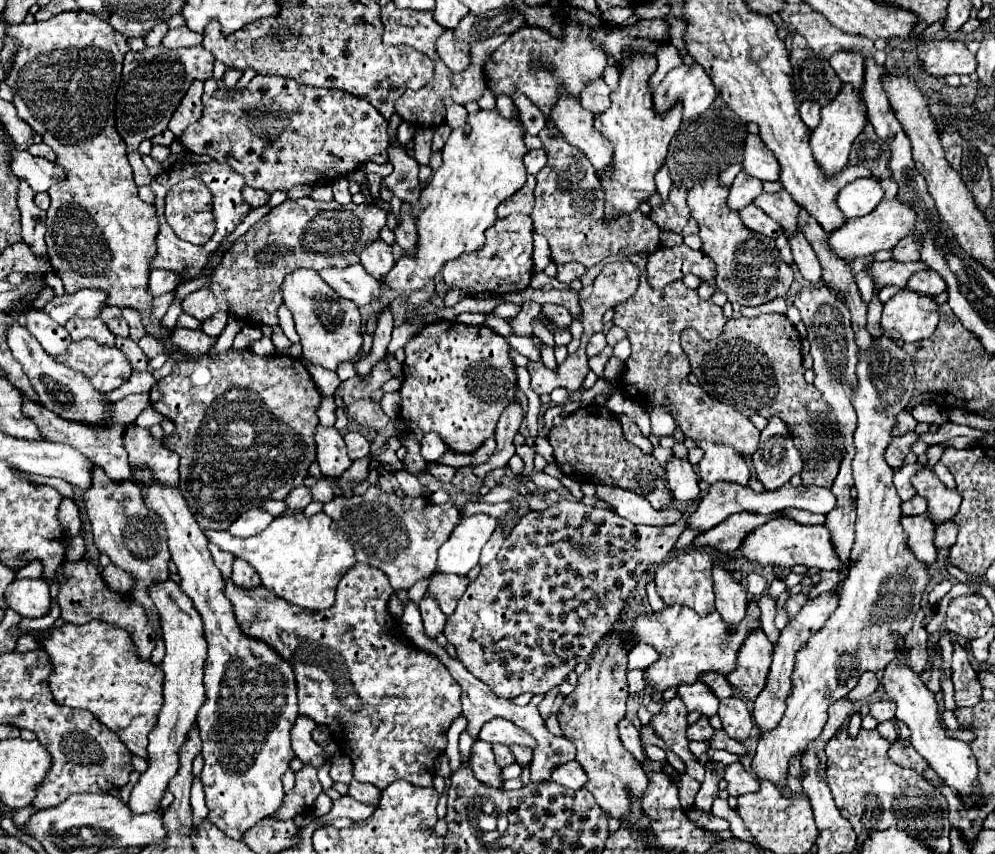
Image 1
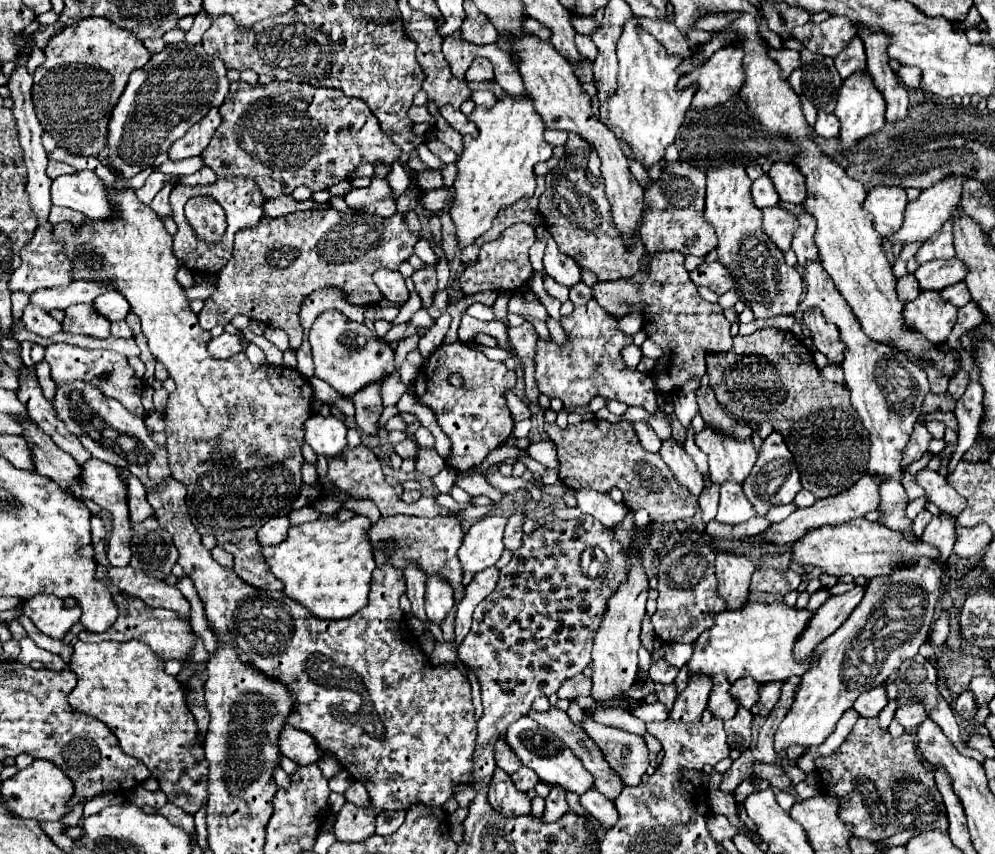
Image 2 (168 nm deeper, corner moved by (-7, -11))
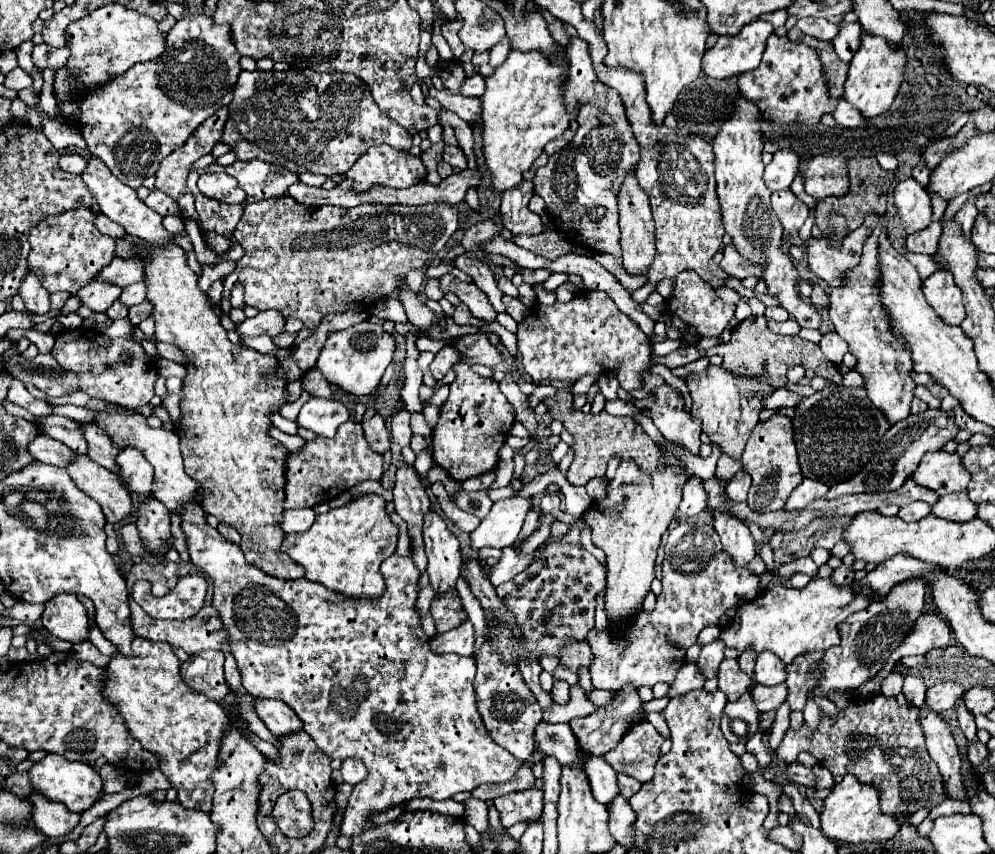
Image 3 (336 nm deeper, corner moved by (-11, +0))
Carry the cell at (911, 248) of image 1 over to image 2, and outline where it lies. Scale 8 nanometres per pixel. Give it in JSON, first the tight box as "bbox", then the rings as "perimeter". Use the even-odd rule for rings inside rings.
{"bbox":[915,218,955,264],"perimeter":[[[953,218],[947,220],[947,224],[943,224],[943,228],[931,236],[931,240],[927,240],[919,252],[915,254],[917,264],[929,262],[933,258],[953,258],[955,256],[955,246],[953,246]]]}

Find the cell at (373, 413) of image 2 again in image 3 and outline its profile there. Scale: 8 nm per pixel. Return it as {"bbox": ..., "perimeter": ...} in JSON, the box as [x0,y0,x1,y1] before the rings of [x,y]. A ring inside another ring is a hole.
{"bbox":[361,413,391,453],"perimeter":[[[377,413],[369,421],[363,421],[361,425],[363,425],[365,439],[371,445],[371,449],[375,449],[377,453],[385,453],[389,449],[389,445],[391,445],[389,433],[387,433],[387,427],[385,427],[385,419]]]}

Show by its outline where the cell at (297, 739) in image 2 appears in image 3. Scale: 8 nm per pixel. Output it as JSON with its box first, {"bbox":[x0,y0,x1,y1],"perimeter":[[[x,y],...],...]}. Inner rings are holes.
{"bbox":[255,699,303,737],"perimeter":[[[257,699],[255,701],[255,711],[257,711],[259,719],[267,725],[267,729],[277,737],[297,733],[297,731],[303,729],[295,711],[291,711],[279,699]]]}

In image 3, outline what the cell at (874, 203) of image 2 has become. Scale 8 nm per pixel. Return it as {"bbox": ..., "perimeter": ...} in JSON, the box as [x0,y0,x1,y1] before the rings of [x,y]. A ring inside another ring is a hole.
{"bbox":[893,179,931,233],"perimeter":[[[915,179],[899,181],[893,191],[897,215],[905,233],[915,233],[931,223],[931,199]]]}

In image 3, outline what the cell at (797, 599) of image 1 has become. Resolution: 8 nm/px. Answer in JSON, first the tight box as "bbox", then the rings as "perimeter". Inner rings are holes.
{"bbox":[831,565,855,585],"perimeter":[[[841,565],[841,567],[837,567],[835,571],[833,571],[833,575],[831,575],[831,583],[835,583],[835,585],[851,585],[855,579],[853,579],[853,567],[845,567],[845,565]]]}

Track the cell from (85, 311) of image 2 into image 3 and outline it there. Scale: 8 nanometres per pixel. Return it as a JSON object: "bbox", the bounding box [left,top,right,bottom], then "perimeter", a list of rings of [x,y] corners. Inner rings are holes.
{"bbox":[73,283,121,313],"perimeter":[[[87,283],[85,287],[81,287],[73,297],[79,297],[81,299],[81,305],[89,307],[91,311],[101,311],[105,313],[113,301],[119,297],[121,293],[121,287],[117,285],[107,285],[107,283]]]}

